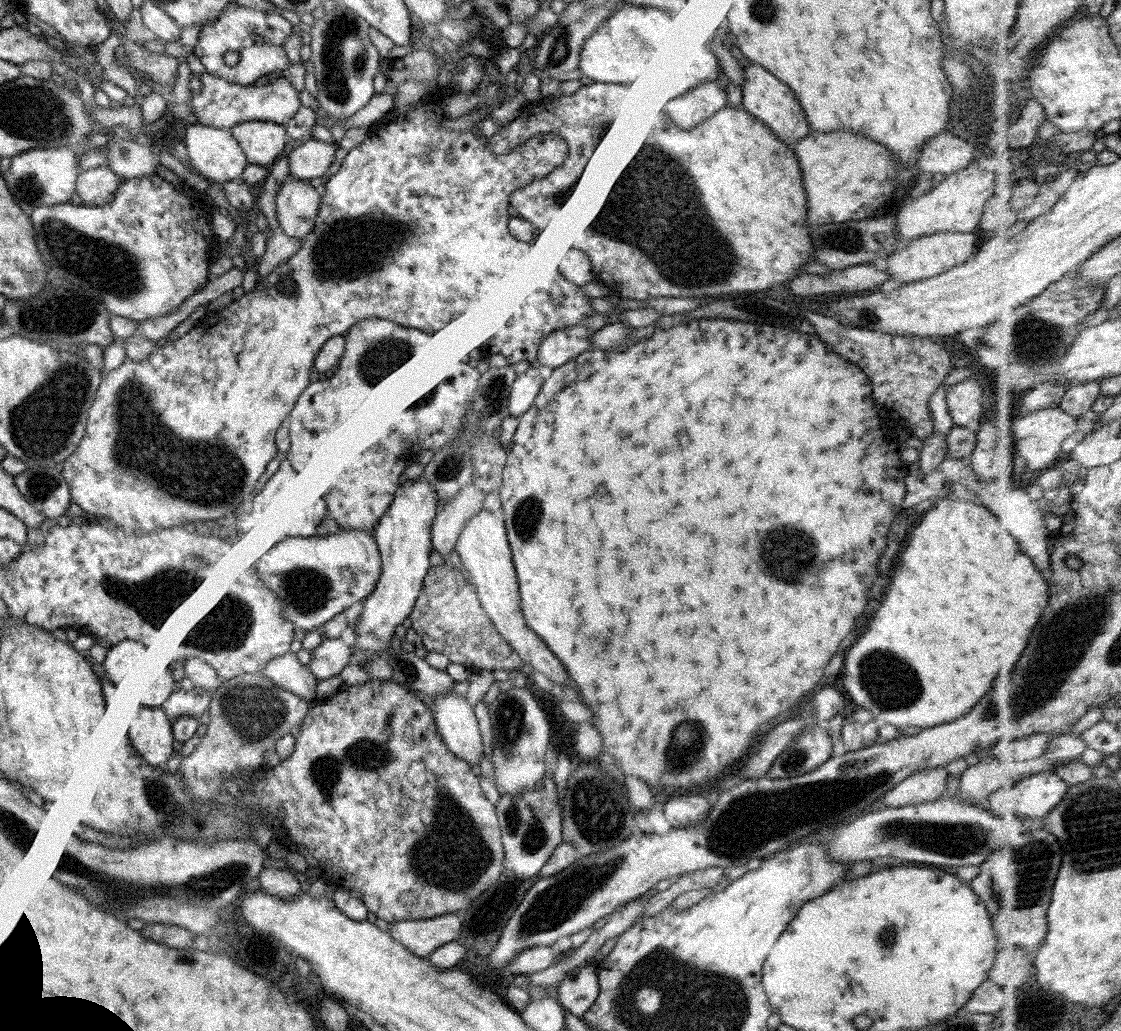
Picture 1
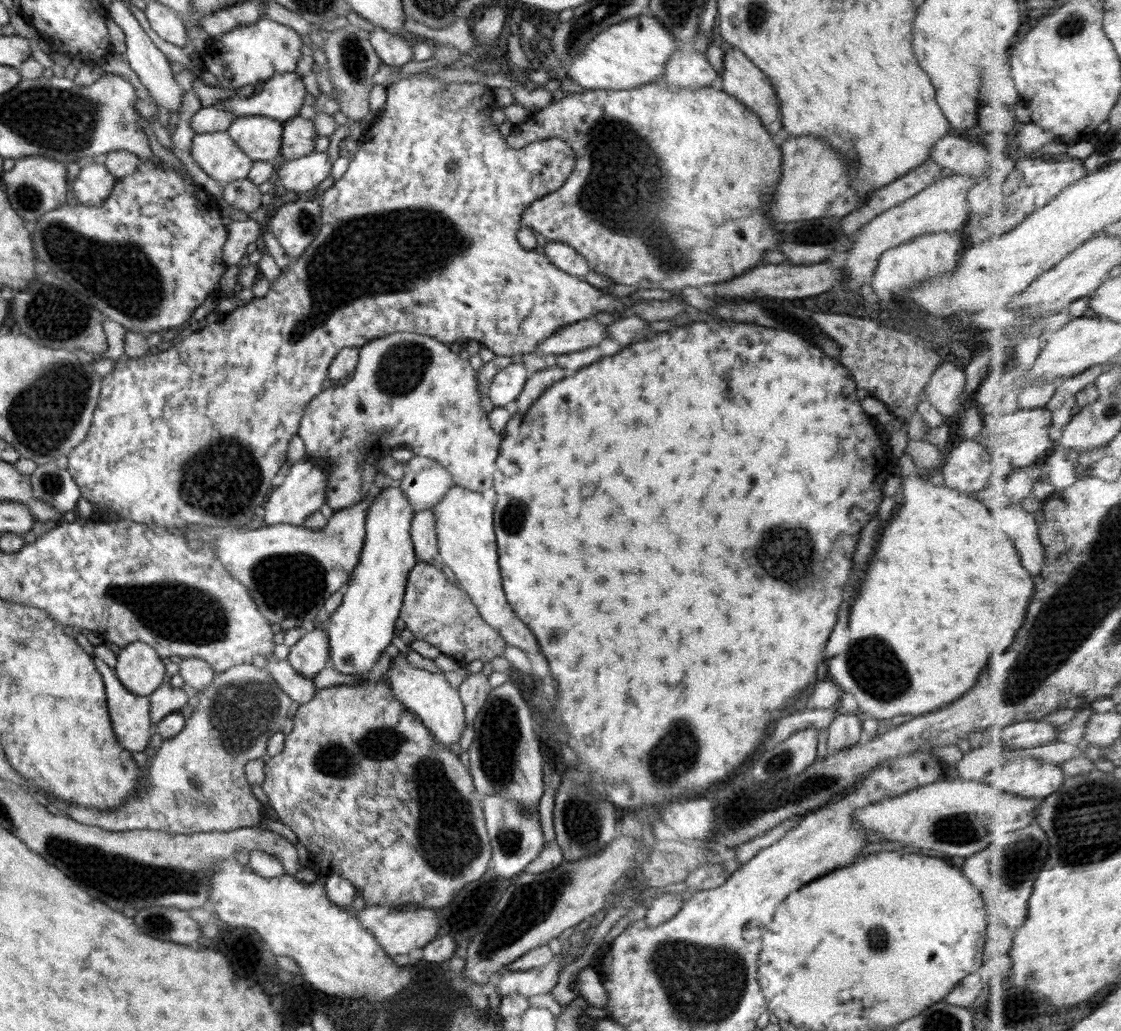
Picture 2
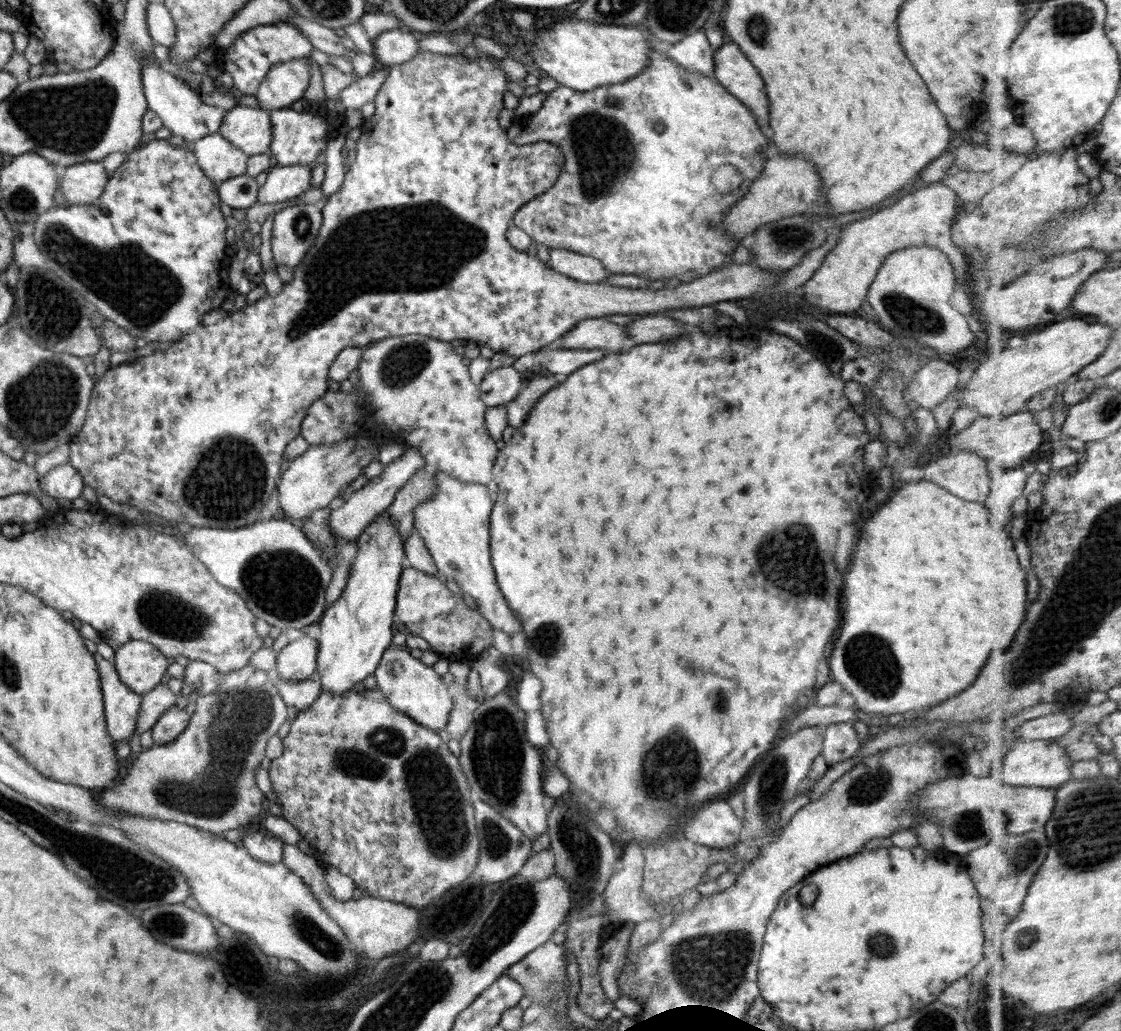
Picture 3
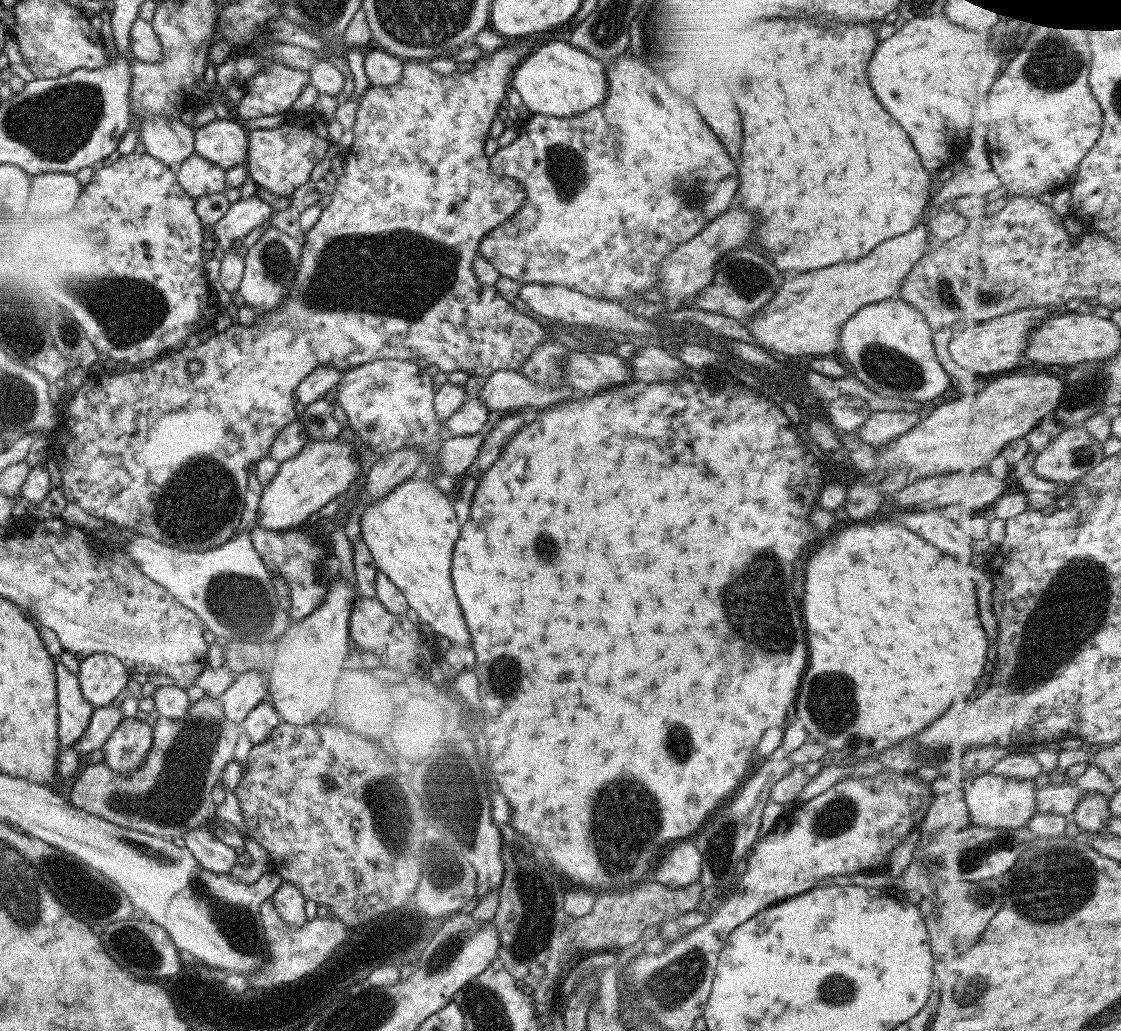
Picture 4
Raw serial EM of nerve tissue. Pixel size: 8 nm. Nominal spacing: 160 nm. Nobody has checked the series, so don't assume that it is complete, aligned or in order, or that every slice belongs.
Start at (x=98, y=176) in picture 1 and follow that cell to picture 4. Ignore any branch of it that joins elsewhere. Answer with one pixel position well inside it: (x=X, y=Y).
(x=51, y=195)

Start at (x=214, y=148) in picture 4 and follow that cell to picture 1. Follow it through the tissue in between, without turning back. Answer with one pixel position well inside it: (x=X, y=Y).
(x=262, y=142)

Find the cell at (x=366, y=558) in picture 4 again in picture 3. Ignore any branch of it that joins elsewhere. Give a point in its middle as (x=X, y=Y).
(x=419, y=489)

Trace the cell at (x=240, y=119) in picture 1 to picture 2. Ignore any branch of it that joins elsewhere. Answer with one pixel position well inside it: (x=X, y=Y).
(x=284, y=93)

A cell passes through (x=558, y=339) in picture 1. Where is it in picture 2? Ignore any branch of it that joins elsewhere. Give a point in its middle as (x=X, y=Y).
(x=585, y=334)

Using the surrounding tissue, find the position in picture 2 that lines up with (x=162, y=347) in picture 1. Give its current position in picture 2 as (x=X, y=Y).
(x=169, y=352)

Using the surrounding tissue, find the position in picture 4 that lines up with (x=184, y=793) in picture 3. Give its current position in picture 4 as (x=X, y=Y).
(x=141, y=810)

